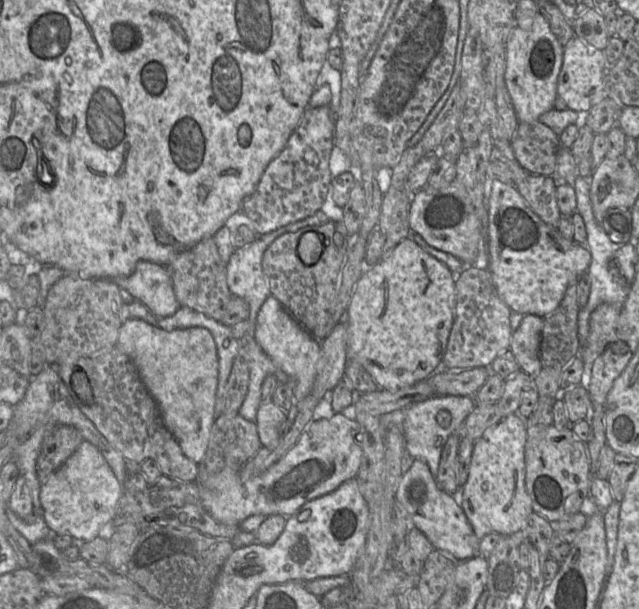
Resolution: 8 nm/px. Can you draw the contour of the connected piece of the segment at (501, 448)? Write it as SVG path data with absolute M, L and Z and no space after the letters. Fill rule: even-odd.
M515 414L487 428L473 444L468 478L462 489L463 509L478 539L490 533L520 533L532 510L525 488L525 423Z

